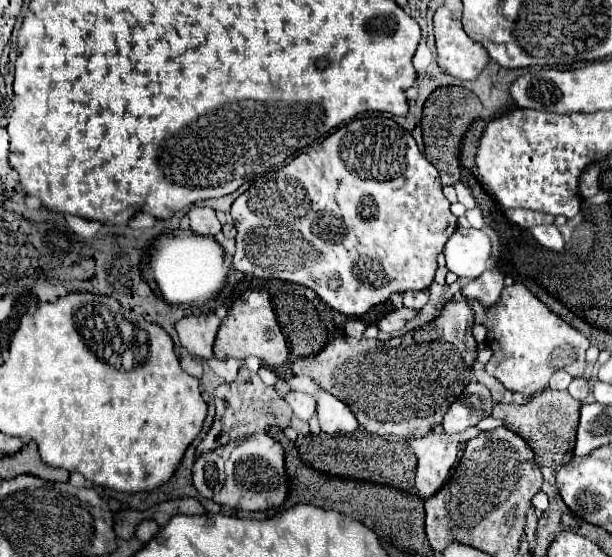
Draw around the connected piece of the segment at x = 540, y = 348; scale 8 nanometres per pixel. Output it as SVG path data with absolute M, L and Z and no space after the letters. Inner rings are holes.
M516 282L502 290L498 306L488 308L494 314L496 326L490 326L488 340L492 346L492 360L486 372L498 378L508 390L520 392L526 398L548 388L548 380L556 370L566 370L572 378L580 378L586 370L586 350L590 342L576 328L566 324L546 308L524 284Z

